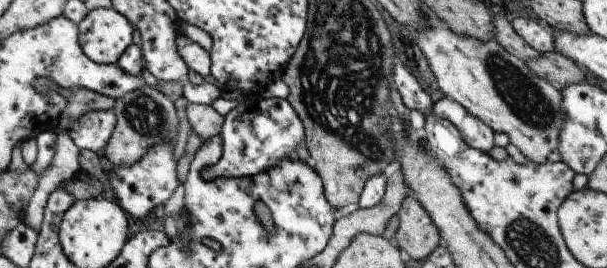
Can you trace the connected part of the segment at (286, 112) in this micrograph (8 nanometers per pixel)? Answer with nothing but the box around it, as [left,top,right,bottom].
[212,99,306,178]

